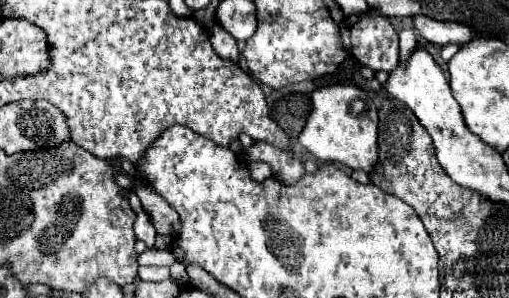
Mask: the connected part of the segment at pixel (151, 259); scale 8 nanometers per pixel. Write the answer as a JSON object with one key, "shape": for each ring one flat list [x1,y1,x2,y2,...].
{"shape":[[145,249,139,257,137,257,139,265,173,265,175,263,175,257,169,253,169,251,159,251,159,249]]}

